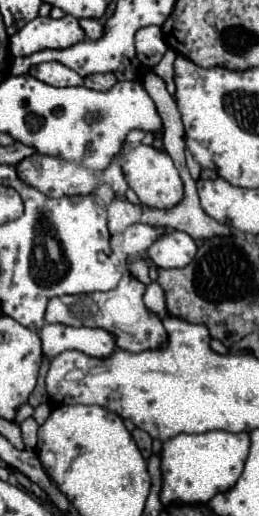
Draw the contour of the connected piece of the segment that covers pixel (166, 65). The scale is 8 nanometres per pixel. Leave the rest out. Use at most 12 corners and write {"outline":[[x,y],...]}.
{"outline":[[167,50],[163,60],[153,70],[165,80],[169,94],[175,98],[173,84],[173,50]]}

